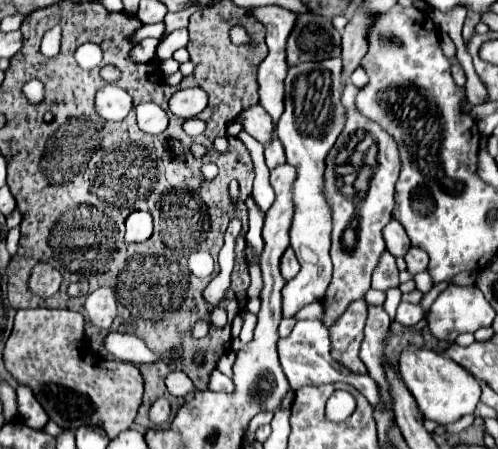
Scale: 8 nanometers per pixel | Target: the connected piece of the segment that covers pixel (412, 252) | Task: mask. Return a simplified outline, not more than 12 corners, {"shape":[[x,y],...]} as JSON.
{"shape":[[410,248],[404,256],[406,270],[416,276],[428,268],[428,254]]}

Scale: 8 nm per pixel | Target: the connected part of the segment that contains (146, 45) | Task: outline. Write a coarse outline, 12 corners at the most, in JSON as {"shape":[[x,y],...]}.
{"shape":[[146,38],[130,50],[134,64],[146,64],[156,52],[158,40]]}

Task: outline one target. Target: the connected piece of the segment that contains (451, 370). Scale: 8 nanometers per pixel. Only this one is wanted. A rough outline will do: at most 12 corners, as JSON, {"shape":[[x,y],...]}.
{"shape":[[410,344],[400,374],[440,424],[472,414],[480,382],[442,352]]}

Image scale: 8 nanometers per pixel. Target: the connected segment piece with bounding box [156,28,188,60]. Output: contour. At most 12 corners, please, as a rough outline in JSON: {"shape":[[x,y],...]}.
{"shape":[[174,30],[160,46],[158,58],[168,60],[188,44],[188,30]]}

